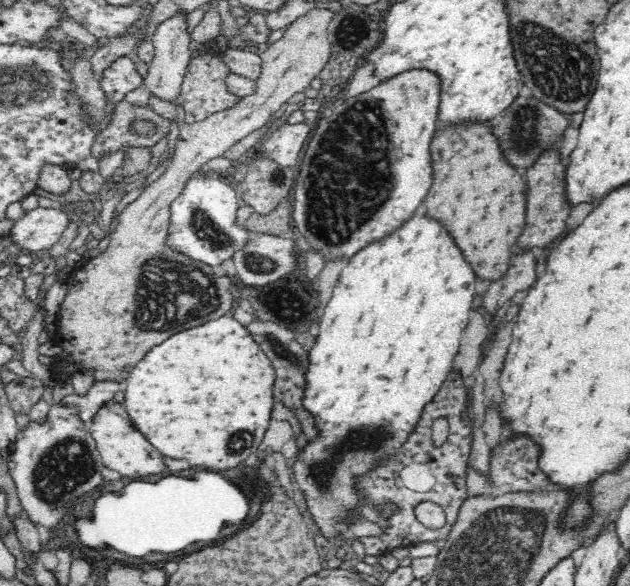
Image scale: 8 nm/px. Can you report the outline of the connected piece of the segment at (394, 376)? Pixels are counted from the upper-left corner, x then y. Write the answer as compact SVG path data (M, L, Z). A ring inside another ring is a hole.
M412 218L408 226L404 225L392 238L386 237L379 243L370 245L366 250L361 250L352 262L347 262L346 270L338 279L334 286L330 300L324 303L319 313L319 334L312 348L307 352L308 370L304 372L304 386L302 386L302 408L308 412L308 415L314 418L314 428L316 428L316 438L308 440L304 448L298 450L292 470L292 482L298 488L298 494L304 500L306 510L310 512L312 518L312 531L316 539L326 541L350 541L356 538L352 528L356 524L362 524L362 521L368 521L363 516L364 509L370 502L370 496L363 488L363 482L369 479L378 469L389 466L400 454L401 448L409 441L419 426L422 415L425 413L426 406L434 400L434 397L443 387L444 381L449 374L453 372L453 366L459 353L461 338L464 329L469 325L469 318L472 311L472 300L474 300L474 272L470 266L464 262L464 258L458 254L454 242L450 242L450 236L442 232L442 228L428 218Z

